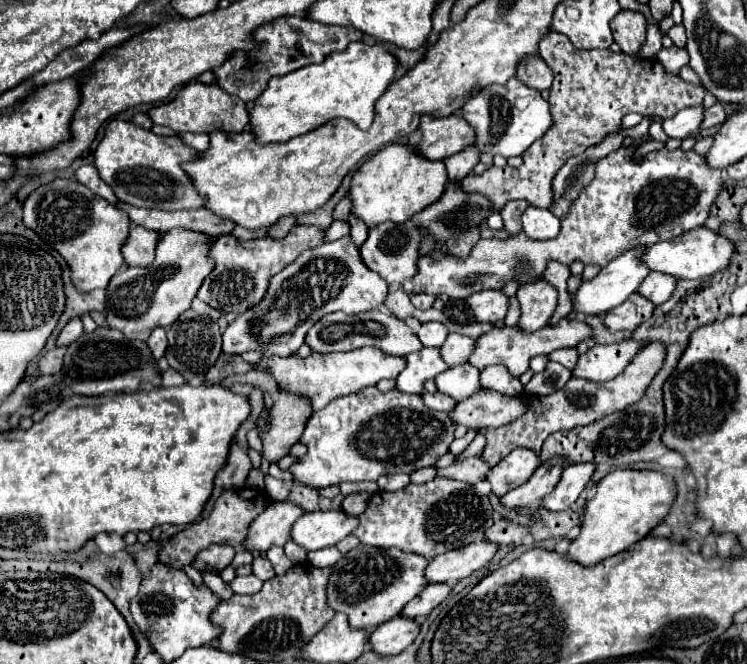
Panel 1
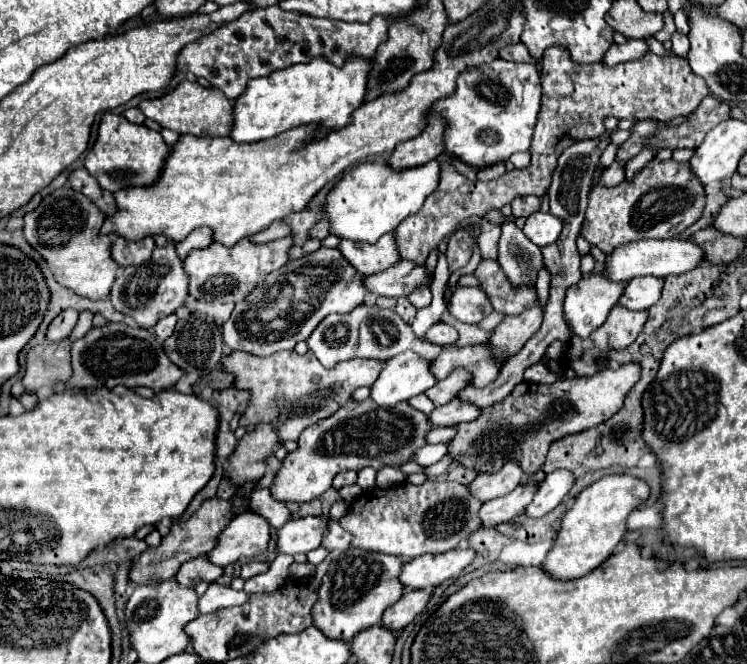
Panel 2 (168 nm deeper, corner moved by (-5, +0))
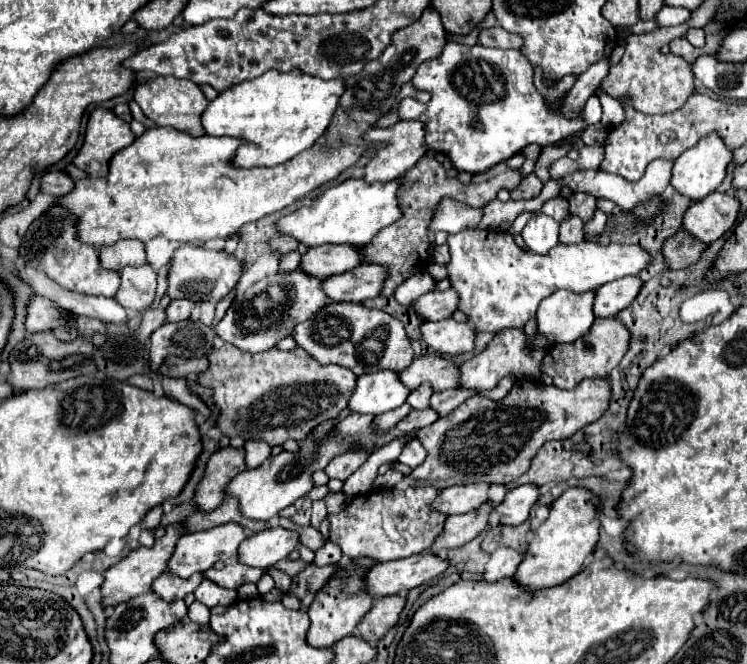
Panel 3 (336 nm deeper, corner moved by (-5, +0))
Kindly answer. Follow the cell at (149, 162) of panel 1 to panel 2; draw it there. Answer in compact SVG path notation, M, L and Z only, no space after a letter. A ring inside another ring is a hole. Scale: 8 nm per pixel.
M106 112L100 120L98 140L88 152L84 166L98 180L102 190L118 192L118 188L154 184L154 180L158 180L158 172L162 172L162 160L166 160L168 154L170 146L162 140L160 132L154 132L144 124L132 124L124 116Z

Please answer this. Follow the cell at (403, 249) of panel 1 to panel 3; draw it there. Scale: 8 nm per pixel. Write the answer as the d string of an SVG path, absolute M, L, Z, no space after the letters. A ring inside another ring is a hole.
M334 244L310 248L300 260L300 268L308 272L308 276L314 276L314 278L322 278L322 276L326 278L330 274L346 272L358 264L362 264L360 248L334 246Z

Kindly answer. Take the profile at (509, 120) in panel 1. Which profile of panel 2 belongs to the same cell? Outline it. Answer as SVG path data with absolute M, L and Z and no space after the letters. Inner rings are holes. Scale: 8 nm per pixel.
M494 60L470 68L458 76L456 92L434 104L434 112L446 118L444 146L462 162L484 168L506 162L514 152L526 152L538 122L542 84L536 66Z

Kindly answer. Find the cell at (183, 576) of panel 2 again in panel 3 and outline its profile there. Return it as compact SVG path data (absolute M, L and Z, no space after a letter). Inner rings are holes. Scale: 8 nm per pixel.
M162 574L154 580L152 584L152 592L156 592L158 596L162 596L162 600L166 602L174 602L174 600L184 600L184 596L188 596L190 592L194 592L198 588L198 584L202 582L202 574L194 574L190 578L178 578L174 574Z

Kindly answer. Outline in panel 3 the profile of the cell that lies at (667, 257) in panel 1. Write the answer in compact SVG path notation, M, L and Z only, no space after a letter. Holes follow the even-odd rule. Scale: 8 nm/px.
M492 228L452 234L446 244L450 248L446 270L450 286L458 292L458 310L472 320L478 332L492 334L506 328L524 328L534 318L538 304L560 288L576 294L596 290L610 280L638 274L650 262L642 248L612 242L558 244L542 256L522 250L508 232Z

